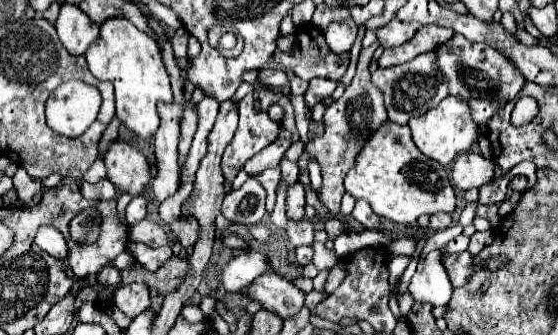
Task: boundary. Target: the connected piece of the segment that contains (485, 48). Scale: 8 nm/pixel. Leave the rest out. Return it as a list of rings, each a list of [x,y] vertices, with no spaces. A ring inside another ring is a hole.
[[[454,35],[450,40],[434,49],[438,57],[438,71],[448,79],[450,83],[450,95],[460,97],[462,101],[468,103],[470,115],[476,123],[486,123],[498,109],[500,105],[504,107],[510,99],[516,97],[516,93],[524,85],[522,73],[504,57],[498,55],[488,43],[472,43],[466,41],[464,35]],[[470,89],[472,89],[472,99],[470,99]]]

